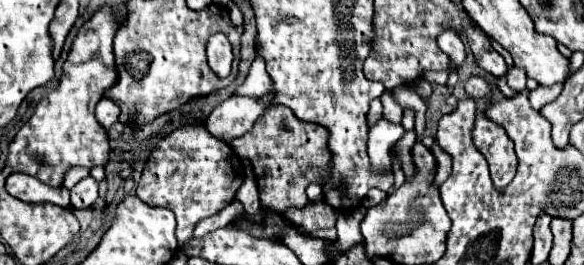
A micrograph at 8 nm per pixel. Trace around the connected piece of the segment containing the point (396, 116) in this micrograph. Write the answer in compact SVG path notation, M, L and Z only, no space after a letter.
M385 90L380 97L383 104L383 117L392 123L399 124L401 123L404 110L396 103L394 98L390 96L393 96L392 92Z

